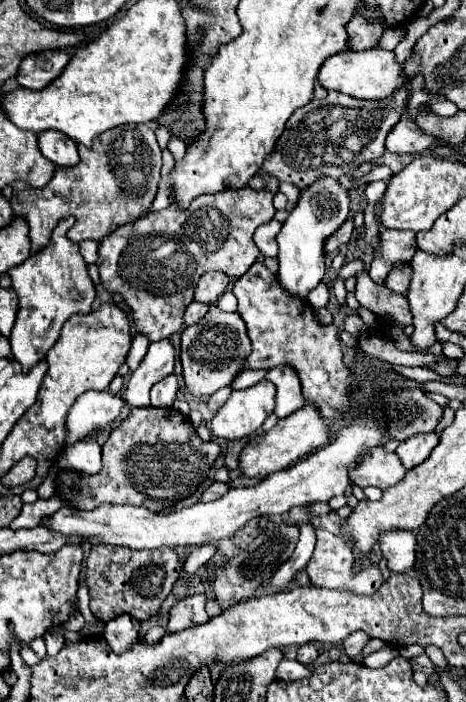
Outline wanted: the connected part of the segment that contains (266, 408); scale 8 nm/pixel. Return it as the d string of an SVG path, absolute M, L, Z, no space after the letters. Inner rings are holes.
M267 379L253 387L233 391L227 403L215 413L211 431L221 439L241 439L255 435L265 417L275 409L275 387Z

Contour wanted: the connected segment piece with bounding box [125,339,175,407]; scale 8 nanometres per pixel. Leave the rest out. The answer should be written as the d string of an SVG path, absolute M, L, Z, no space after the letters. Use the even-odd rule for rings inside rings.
M159 339L157 343L151 343L141 365L127 379L125 399L129 407L149 407L149 389L153 383L173 373L173 365L175 349L171 339Z

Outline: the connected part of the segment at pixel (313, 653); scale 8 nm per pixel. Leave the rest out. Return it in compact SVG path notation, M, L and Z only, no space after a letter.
M305 643L299 647L299 653L297 653L297 661L303 663L303 665L311 665L315 659L317 659L319 651L315 649L313 643Z

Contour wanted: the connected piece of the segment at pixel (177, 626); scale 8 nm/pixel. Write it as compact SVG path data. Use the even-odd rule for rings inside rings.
M191 595L181 599L169 613L169 625L167 631L183 631L195 625L203 625L209 621L209 615L205 611L207 597L205 595Z

